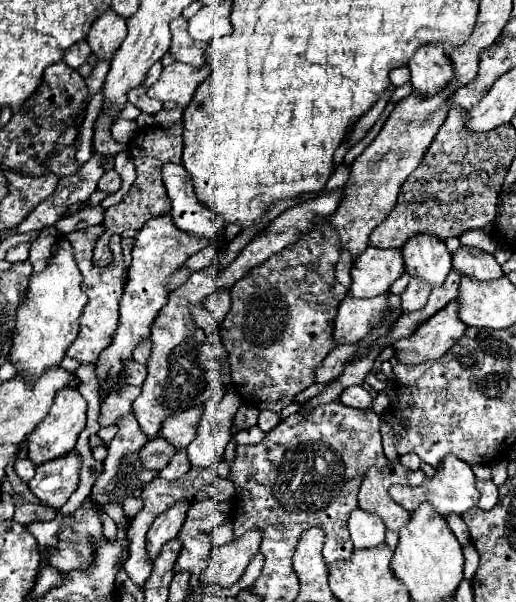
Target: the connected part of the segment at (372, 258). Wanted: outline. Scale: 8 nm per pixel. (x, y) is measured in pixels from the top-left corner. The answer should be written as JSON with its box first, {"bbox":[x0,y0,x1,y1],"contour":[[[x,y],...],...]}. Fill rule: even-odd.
{"bbox":[352,245,404,297],"contour":[[[368,245],[366,251],[352,263],[352,287],[354,297],[376,297],[386,293],[388,287],[404,275],[402,251],[380,249]]]}

